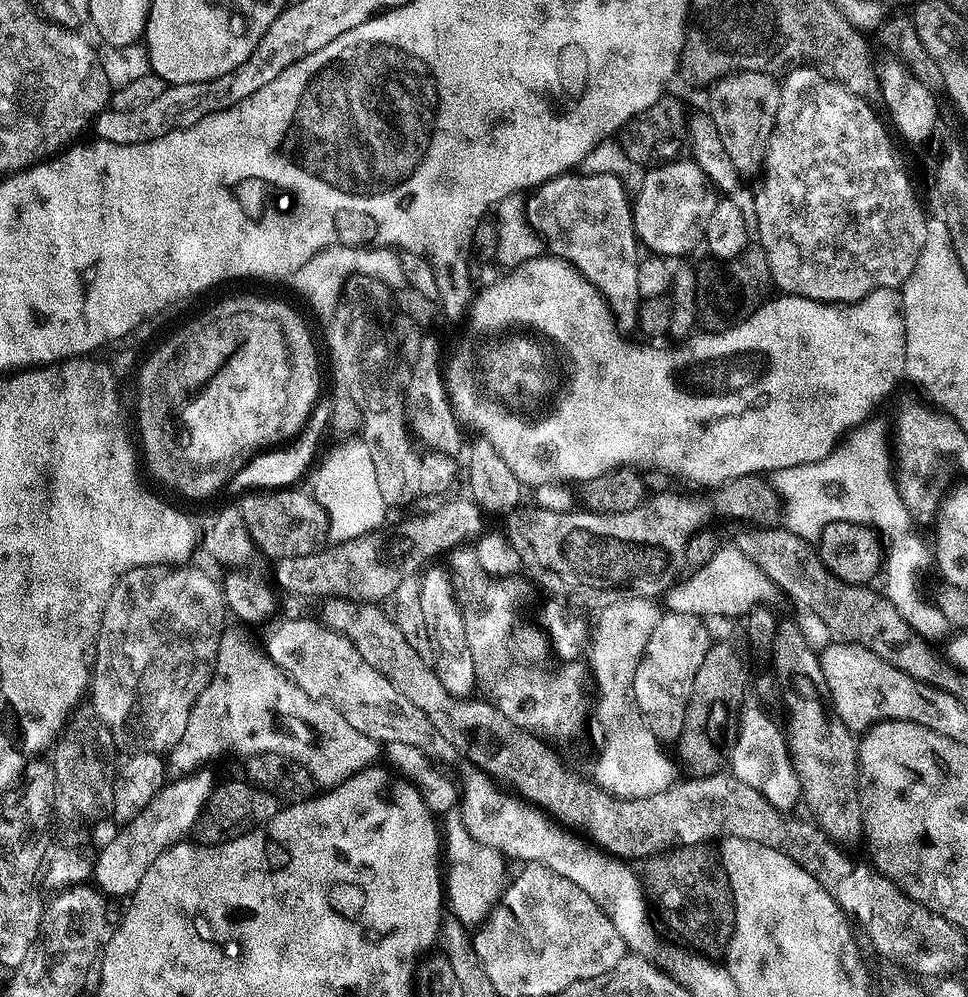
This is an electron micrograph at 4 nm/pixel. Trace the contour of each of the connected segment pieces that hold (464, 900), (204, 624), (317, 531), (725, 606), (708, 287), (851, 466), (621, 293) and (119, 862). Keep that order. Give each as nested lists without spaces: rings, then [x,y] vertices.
[[[456,814],[443,817],[442,848],[446,853],[446,902],[451,915],[467,926],[483,925],[492,915],[493,908],[501,903],[504,894],[505,857],[476,842],[467,833],[461,817]]]
[[[147,564],[130,570],[134,580],[130,592],[136,592],[136,624],[124,622],[124,626],[118,626],[118,622],[106,622],[106,626],[100,627],[96,664],[92,667],[90,707],[110,730],[117,749],[125,753],[149,752],[155,756],[171,753],[186,731],[196,699],[212,683],[220,639],[226,631],[224,589],[214,577],[192,567]]]
[[[291,486],[279,490],[253,490],[241,495],[238,507],[242,518],[246,522],[255,541],[257,549],[261,553],[266,552],[275,558],[286,556],[305,556],[319,552],[329,543],[328,516],[326,510],[315,500],[311,491],[299,492],[299,487]]]
[[[734,544],[721,547],[708,564],[699,567],[686,582],[678,582],[666,594],[667,609],[692,616],[740,616],[757,609],[777,593],[776,584]]]
[[[749,246],[742,254],[729,260],[708,258],[704,265],[696,268],[696,310],[699,323],[704,324],[703,327],[708,330],[733,328],[735,324],[741,324],[746,318],[750,318],[750,314],[754,314],[760,305],[769,299],[773,288],[772,271],[763,247]]]
[[[865,422],[858,428],[852,429],[840,441],[838,447],[826,458],[809,464],[799,464],[783,468],[771,473],[770,483],[772,489],[780,495],[782,505],[782,524],[794,534],[798,534],[803,540],[809,542],[819,541],[826,526],[831,524],[867,524],[882,533],[887,540],[886,546],[886,576],[888,572],[888,588],[886,595],[890,602],[904,618],[914,626],[914,630],[925,638],[940,636],[944,631],[949,631],[950,625],[943,617],[942,611],[936,608],[935,603],[926,601],[920,597],[920,571],[930,564],[930,548],[923,544],[912,533],[914,521],[902,498],[896,489],[896,477],[894,475],[894,460],[890,455],[890,440],[884,437],[880,428],[871,428],[871,423]]]
[[[588,172],[584,176],[565,174],[556,176],[541,185],[536,195],[532,220],[539,230],[546,248],[551,255],[559,256],[561,260],[574,265],[601,293],[612,309],[617,321],[621,325],[636,324],[636,310],[642,303],[638,290],[638,266],[642,259],[642,248],[638,243],[635,231],[608,232],[608,224],[631,225],[632,204],[630,196],[624,193],[625,181],[619,180],[614,174]]]
[[[197,770],[181,775],[180,780],[165,783],[159,794],[138,814],[119,829],[120,833],[105,846],[97,851],[92,866],[92,876],[97,889],[100,889],[105,897],[124,896],[131,897],[138,890],[146,870],[170,845],[181,843],[184,836],[191,830],[196,818],[205,811],[208,799],[212,796],[213,788],[217,787],[218,780],[208,773],[208,770]]]

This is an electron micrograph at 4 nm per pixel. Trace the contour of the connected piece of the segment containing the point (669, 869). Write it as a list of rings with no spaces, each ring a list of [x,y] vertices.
[[[707,843],[673,846],[657,855],[649,856],[643,865],[644,870],[642,869],[644,893],[648,900],[664,911],[665,922],[686,940],[684,942],[687,945],[704,954],[715,954],[719,948],[720,951],[727,949],[736,929],[736,907],[730,878],[724,869],[723,859],[712,848],[715,847]]]

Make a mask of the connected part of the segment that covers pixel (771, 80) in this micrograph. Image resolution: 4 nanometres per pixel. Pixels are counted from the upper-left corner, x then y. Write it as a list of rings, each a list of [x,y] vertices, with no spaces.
[[[734,72],[723,76],[707,89],[706,115],[712,119],[722,138],[722,147],[737,170],[765,167],[770,146],[770,134],[778,118],[780,84],[775,75],[767,72]]]

